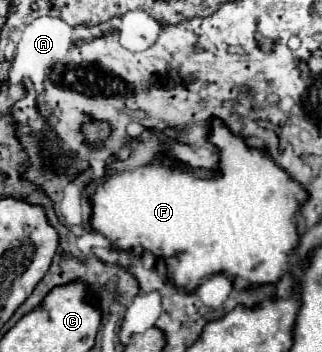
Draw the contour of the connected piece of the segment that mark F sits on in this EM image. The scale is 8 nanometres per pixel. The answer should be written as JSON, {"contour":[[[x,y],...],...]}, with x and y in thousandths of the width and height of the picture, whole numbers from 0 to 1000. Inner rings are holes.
{"contour":[[[680,341],[661,347],[661,381],[649,398],[686,432],[680,500],[668,511],[624,511],[556,466],[519,477],[488,449],[488,438],[506,438],[519,415],[481,392],[481,375],[450,375],[407,443],[382,460],[357,455],[339,472],[326,517],[295,534],[283,557],[283,636],[301,665],[320,665],[382,710],[444,705],[481,716],[488,733],[506,733],[543,807],[587,830],[668,773],[699,773],[724,790],[767,790],[780,807],[860,801],[916,739],[916,727],[904,733],[904,705],[929,688],[922,591],[935,568],[947,568],[947,545],[891,500],[885,483],[854,472],[817,432],[767,420],[742,392],[693,364]]]}

